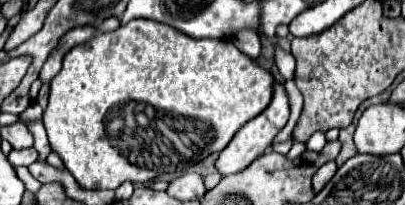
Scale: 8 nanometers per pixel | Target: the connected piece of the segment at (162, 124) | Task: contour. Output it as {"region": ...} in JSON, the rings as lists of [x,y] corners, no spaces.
{"region":[[[133,19],[127,25],[121,25],[119,29],[115,29],[113,33],[99,33],[97,43],[93,39],[87,45],[71,49],[63,59],[61,71],[51,79],[49,89],[51,89],[49,105],[43,113],[43,123],[45,123],[47,135],[49,135],[51,149],[61,157],[65,169],[75,177],[75,181],[83,189],[117,189],[123,181],[145,185],[161,175],[185,171],[193,163],[203,161],[207,155],[223,151],[229,145],[229,141],[233,139],[233,135],[271,103],[273,75],[271,75],[271,71],[259,67],[251,57],[247,57],[245,53],[235,49],[235,45],[229,39],[191,39],[189,35],[185,35],[169,25],[155,23],[149,19]]]}

